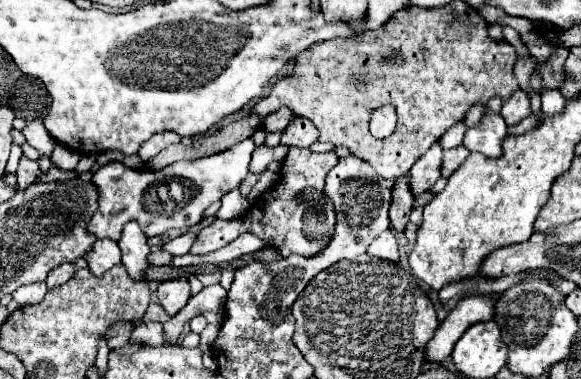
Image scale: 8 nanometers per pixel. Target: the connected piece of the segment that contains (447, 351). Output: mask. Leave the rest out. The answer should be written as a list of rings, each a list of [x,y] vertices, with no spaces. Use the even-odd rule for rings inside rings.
[[[487,294],[487,296],[467,296],[457,302],[455,308],[449,310],[447,318],[437,326],[435,336],[425,344],[423,354],[427,362],[443,362],[451,356],[457,340],[463,336],[463,332],[477,324],[495,320],[495,304],[499,300],[499,294]]]

